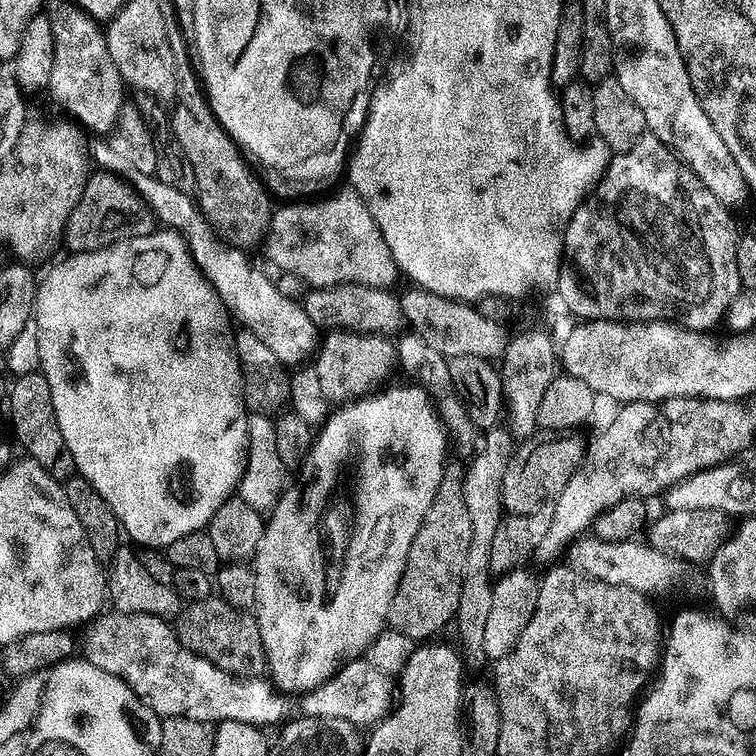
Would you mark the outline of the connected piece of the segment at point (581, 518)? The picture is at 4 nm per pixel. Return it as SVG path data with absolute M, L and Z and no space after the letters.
M673 396L661 404L636 400L617 407L608 429L587 447L584 463L552 504L554 522L543 551L556 552L560 547L561 551L577 536L585 535L598 514L622 498L659 497L686 477L744 454L752 444L754 424L741 407L738 402L691 396Z

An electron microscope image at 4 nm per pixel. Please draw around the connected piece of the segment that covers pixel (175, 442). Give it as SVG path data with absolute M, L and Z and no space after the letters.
M163 227L149 236L127 236L108 246L71 253L59 260L49 272L39 277L34 323L38 330L38 348L42 353L42 374L50 382L54 406L62 422L62 434L66 434L66 442L74 458L79 462L83 475L92 480L106 496L106 502L114 506L121 521L127 527L129 524L138 535L145 536L152 543L149 545L172 546L180 537L208 528L218 510L243 493L245 478L253 466L255 421L244 385L244 352L236 338L238 324L231 310L222 302L211 276L189 250L186 236L180 229Z

